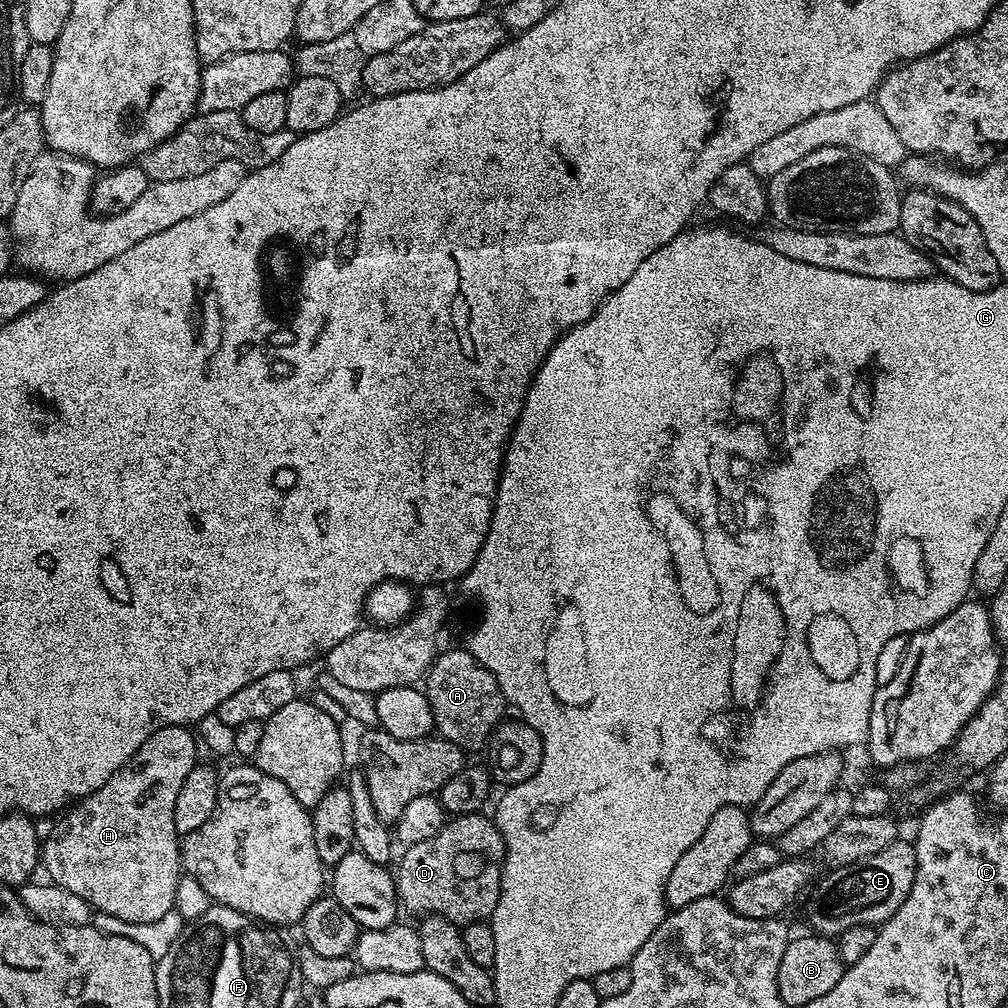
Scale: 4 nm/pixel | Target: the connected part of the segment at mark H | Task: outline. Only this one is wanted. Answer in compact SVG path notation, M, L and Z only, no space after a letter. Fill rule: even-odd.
M166 726L150 734L130 762L126 762L106 786L94 790L71 811L61 815L53 823L52 833L43 837L42 868L48 871L47 879L70 890L70 894L78 894L89 908L122 918L122 922L154 922L162 918L162 914L173 911L174 894L182 875L181 841L174 826L174 804L187 774L198 764L196 748L198 750L197 737L184 726Z

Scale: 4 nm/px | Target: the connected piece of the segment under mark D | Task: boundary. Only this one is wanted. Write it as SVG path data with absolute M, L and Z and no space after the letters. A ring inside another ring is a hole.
M473 814L471 816L457 816L449 819L445 823L443 830L438 834L434 834L434 838L426 838L426 842L418 842L417 844L409 844L403 849L404 857L399 860L394 868L394 875L396 877L396 898L401 909L404 908L408 912L413 912L416 918L423 918L425 916L440 916L444 920L450 921L457 926L465 924L475 924L477 922L484 922L489 919L494 910L494 906L498 902L498 894L500 893L500 870L504 862L504 839L502 834L496 829L495 823L491 819L488 820L484 814Z

